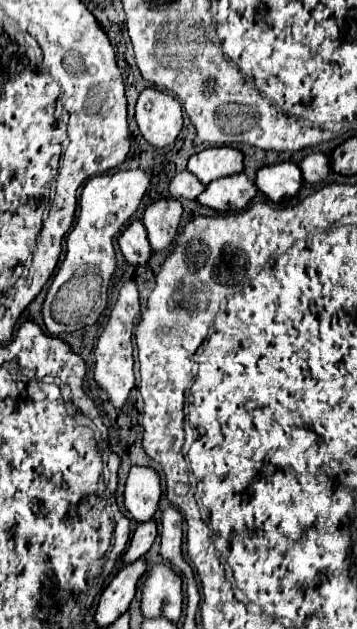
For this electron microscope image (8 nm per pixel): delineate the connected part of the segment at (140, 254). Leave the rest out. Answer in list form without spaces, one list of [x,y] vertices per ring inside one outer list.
[[[138,218],[132,220],[128,224],[128,228],[120,234],[118,244],[120,244],[120,250],[126,258],[126,262],[130,262],[130,264],[144,264],[150,258],[152,248],[150,248],[146,230],[144,230],[144,224]]]

